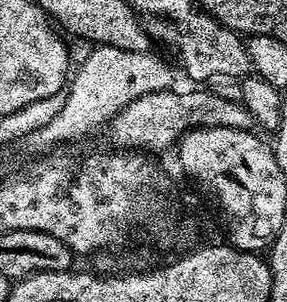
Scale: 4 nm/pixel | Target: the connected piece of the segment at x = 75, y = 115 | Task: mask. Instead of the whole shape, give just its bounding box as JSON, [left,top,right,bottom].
[48,45,170,138]

